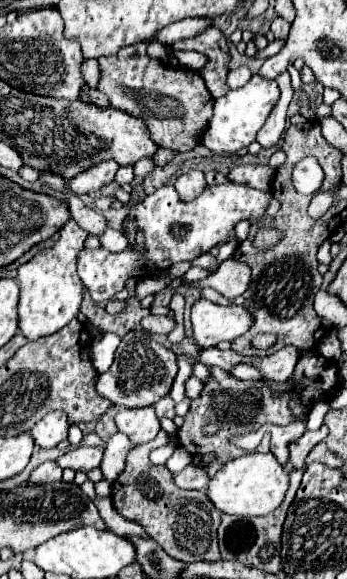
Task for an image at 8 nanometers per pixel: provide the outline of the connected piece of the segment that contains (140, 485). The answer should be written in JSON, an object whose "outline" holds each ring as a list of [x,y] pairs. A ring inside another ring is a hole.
{"outline":[[[158,433],[154,441],[130,449],[124,471],[112,483],[112,503],[124,519],[142,525],[150,539],[164,547],[170,557],[184,563],[220,561],[216,541],[220,511],[210,503],[210,499],[206,499],[204,491],[178,491],[178,487],[174,487],[172,473],[164,465],[152,465],[148,459],[154,447],[162,447],[166,443],[168,435]]]}

